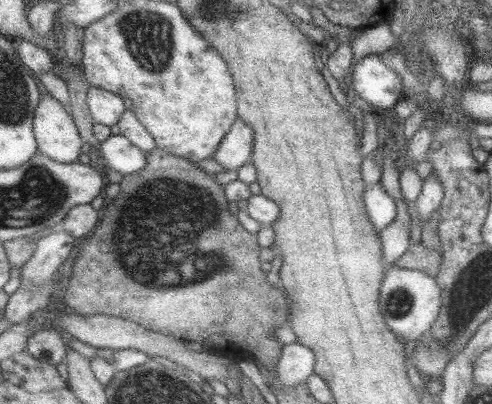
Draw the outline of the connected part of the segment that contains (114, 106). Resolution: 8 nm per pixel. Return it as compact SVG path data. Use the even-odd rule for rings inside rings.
M93 86L89 94L89 106L95 121L117 128L127 112L126 101L115 92Z

